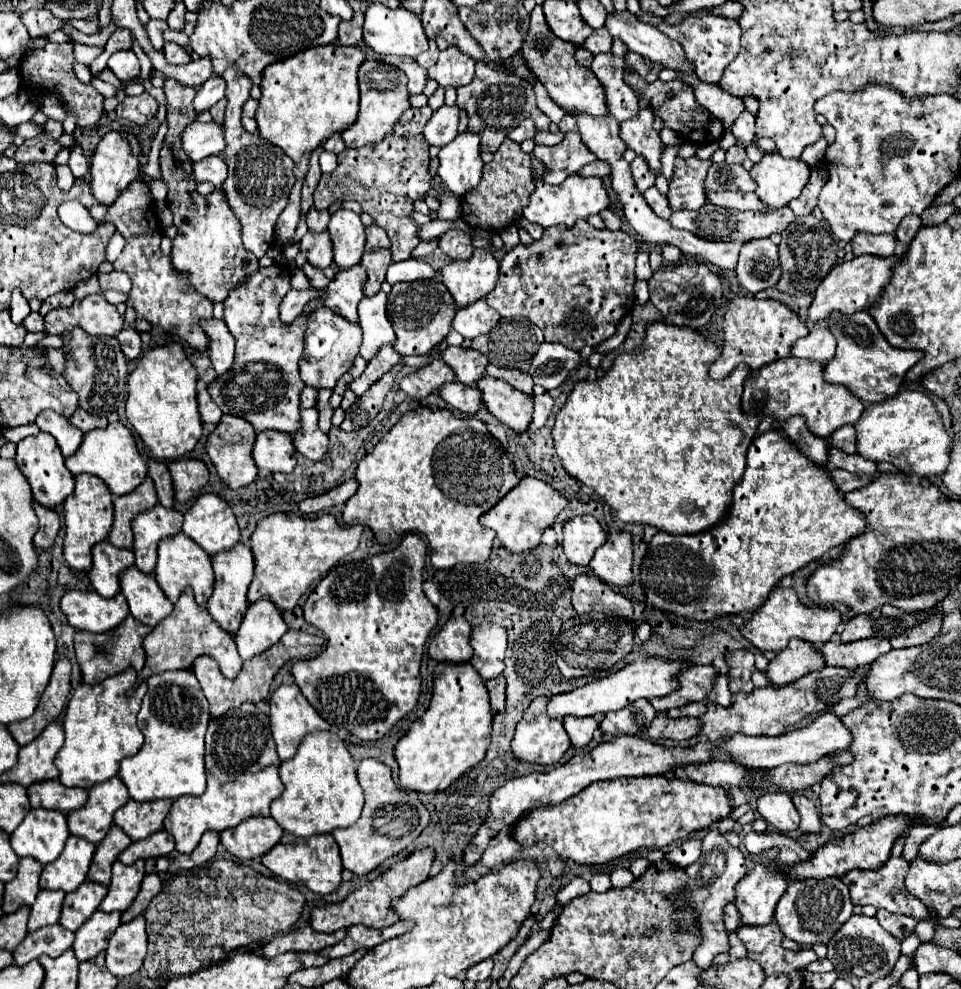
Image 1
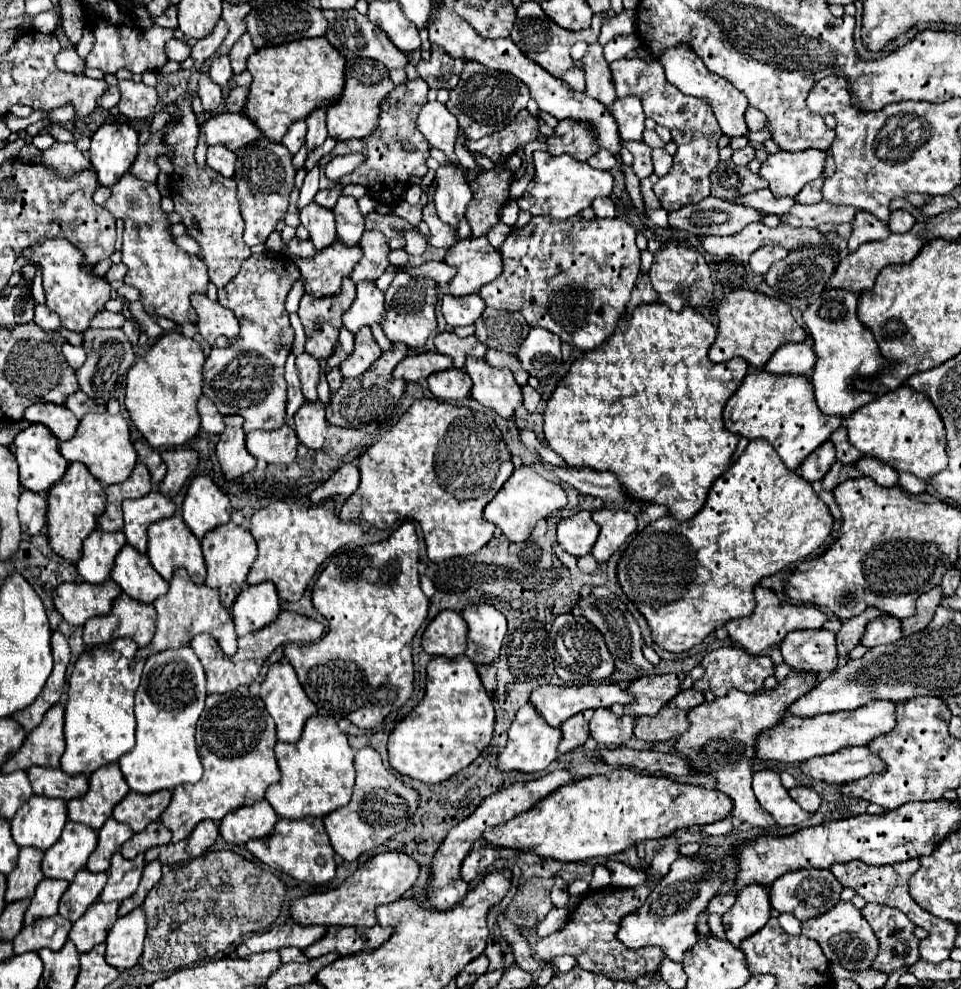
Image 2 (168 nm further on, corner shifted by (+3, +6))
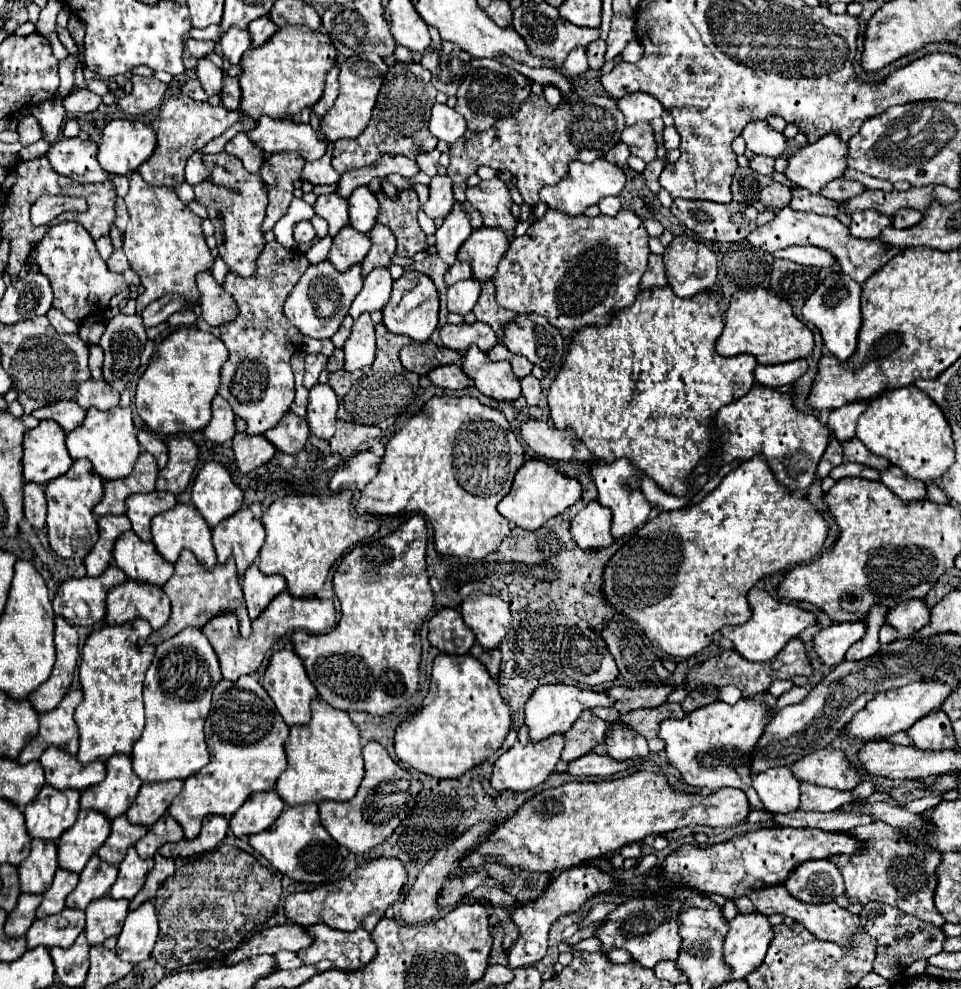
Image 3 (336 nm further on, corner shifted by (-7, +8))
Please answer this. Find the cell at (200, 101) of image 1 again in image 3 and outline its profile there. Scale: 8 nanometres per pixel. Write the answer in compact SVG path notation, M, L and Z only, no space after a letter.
M236 27L228 29L228 33L220 39L222 45L222 55L230 65L238 65L242 55L250 49L250 35L248 31L240 31Z

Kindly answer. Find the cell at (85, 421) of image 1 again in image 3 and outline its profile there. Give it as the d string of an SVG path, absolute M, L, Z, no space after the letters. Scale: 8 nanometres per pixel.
M88 379L88 381L80 383L78 393L76 393L76 401L84 409L96 407L100 411L108 411L119 405L120 395L116 391L112 391L104 381Z

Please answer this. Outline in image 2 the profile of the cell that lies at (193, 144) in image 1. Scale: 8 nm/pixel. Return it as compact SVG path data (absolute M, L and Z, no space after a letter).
M228 111L212 115L212 119L206 121L200 131L206 133L208 145L222 143L232 151L262 139L262 131L256 127L254 119L242 113L228 113Z

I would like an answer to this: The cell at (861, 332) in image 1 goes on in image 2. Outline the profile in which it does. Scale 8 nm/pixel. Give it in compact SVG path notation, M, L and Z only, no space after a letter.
M824 289L802 313L804 325L814 341L818 363L812 371L816 403L824 415L848 417L852 411L874 399L874 393L852 391L854 379L868 379L882 369L882 355L874 343L874 335L866 331L856 317L858 295L846 289Z

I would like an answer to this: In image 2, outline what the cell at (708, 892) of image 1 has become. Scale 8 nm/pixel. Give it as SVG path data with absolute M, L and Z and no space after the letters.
M678 857L668 875L650 891L644 905L620 921L618 941L622 941L628 949L642 947L660 947L664 955L672 961L682 961L682 955L694 947L698 941L696 919L698 913L706 909L708 899L716 895L716 889L722 885L722 865L708 863L700 857Z

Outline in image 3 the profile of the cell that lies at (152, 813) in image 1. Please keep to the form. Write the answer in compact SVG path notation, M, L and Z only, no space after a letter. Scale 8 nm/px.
M166 781L160 785L142 785L138 797L126 811L130 823L150 827L170 807L172 799L182 791L182 781Z

